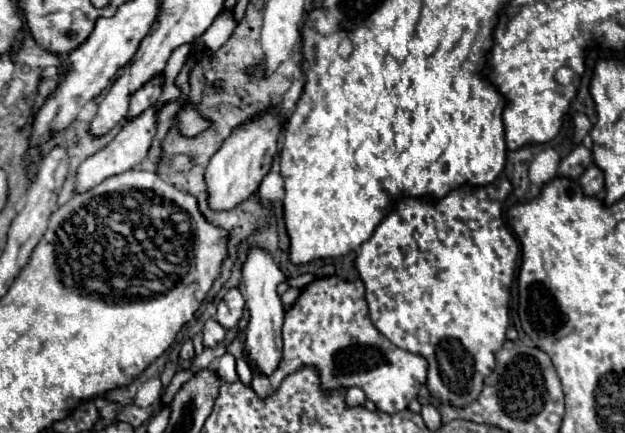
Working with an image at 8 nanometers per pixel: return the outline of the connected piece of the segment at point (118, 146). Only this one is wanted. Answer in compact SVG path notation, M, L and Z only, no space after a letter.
M148 108L144 114L140 114L140 118L126 120L122 130L118 132L118 136L108 146L104 146L100 152L86 158L78 166L76 180L74 180L74 192L84 194L84 192L92 190L94 186L98 186L100 182L104 182L106 178L118 176L118 174L134 168L134 166L140 166L148 156L148 148L150 148L154 136L156 136L156 110L154 108Z

